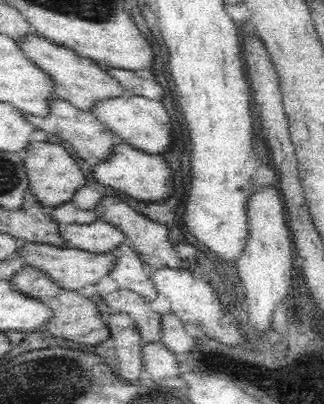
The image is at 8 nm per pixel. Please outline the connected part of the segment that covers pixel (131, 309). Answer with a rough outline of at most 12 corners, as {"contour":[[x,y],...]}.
{"contour":[[122,289],[101,295],[132,317],[142,341],[160,342],[162,314],[140,294]]}

